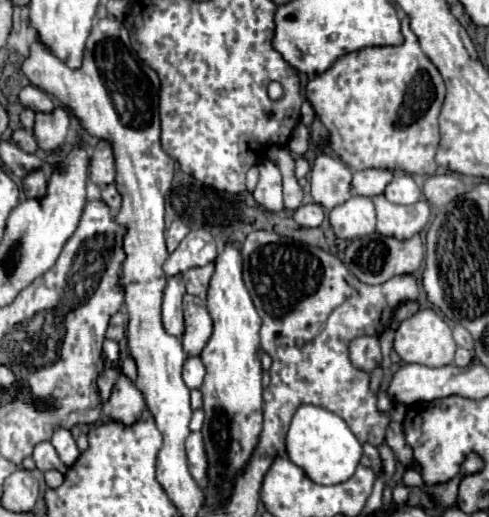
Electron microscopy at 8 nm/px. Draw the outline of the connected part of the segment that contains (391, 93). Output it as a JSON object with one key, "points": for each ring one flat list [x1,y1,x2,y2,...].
{"points":[[408,17,401,22,404,42,400,47,366,47,356,53,340,57,326,73,308,81,306,97,312,101,318,119,330,131,330,147,354,171,360,169,394,169,412,175,436,173,436,149,440,143,438,115,444,101,444,81,434,63,422,53,418,37,408,25]]}

